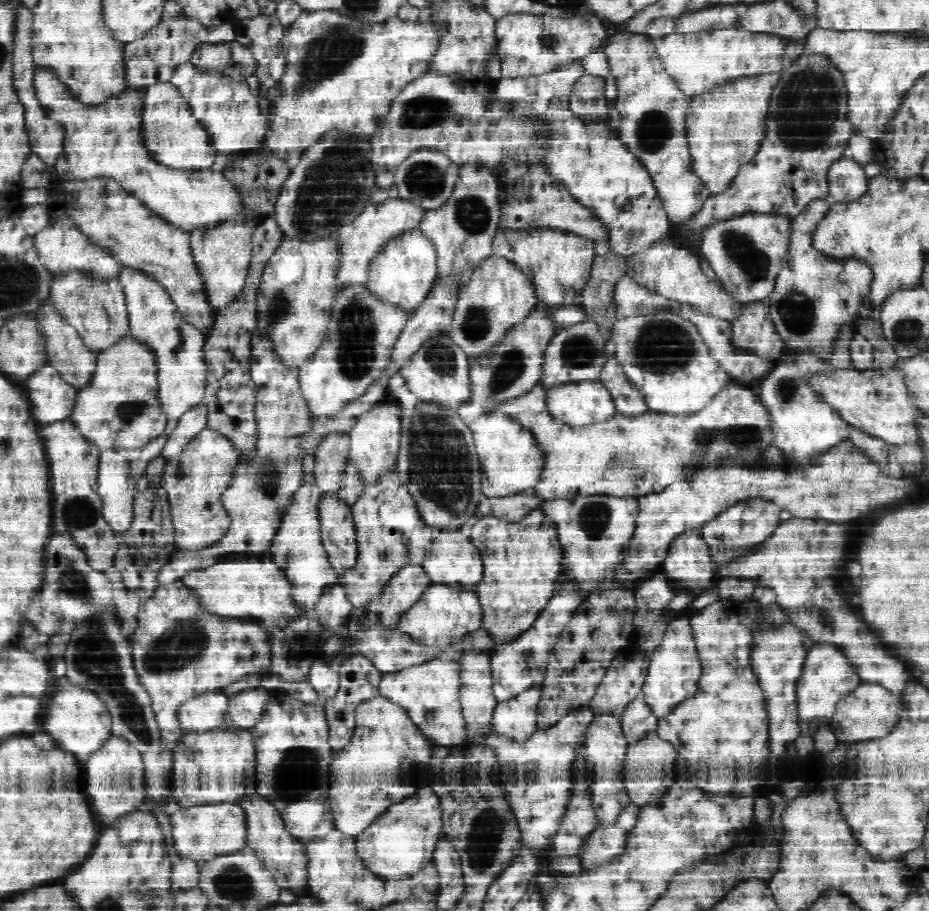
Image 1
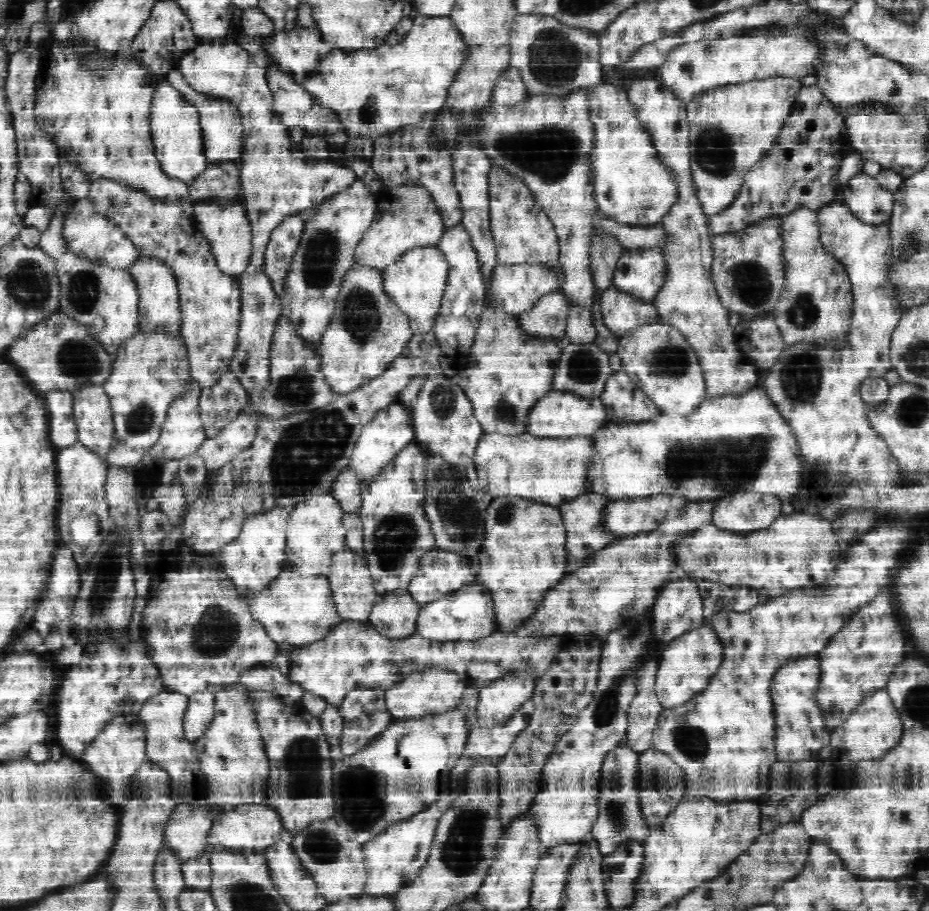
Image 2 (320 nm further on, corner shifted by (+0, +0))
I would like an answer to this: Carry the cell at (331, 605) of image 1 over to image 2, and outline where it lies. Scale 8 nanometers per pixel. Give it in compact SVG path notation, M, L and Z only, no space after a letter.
M290 568L282 569L263 589L248 591L233 584L233 590L247 603L252 618L268 628L276 642L286 642L293 648L310 645L326 637L343 620L336 609L334 593L327 576L299 575Z

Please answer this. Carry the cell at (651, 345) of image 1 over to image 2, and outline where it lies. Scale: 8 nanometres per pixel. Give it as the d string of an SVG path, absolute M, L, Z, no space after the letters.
M658 321L634 327L620 337L617 354L622 361L622 370L630 375L640 391L650 396L659 412L688 416L707 398L699 358L684 333L670 323Z

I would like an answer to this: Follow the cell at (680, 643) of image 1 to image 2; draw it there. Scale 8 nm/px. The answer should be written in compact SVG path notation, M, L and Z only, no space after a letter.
M706 624L688 629L682 636L676 636L659 651L659 668L656 676L656 694L663 708L674 708L692 700L702 692L723 659L723 648L717 633Z

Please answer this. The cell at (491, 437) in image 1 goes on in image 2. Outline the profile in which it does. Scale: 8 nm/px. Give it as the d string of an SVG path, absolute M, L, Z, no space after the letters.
M499 432L483 433L473 452L473 464L480 486L496 498L529 499L552 505L572 501L587 493L584 472L587 469L589 437L552 438L524 433L506 436Z

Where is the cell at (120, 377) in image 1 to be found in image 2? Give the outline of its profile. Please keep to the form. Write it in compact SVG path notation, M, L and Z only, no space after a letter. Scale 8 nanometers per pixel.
M138 332L120 345L118 353L114 356L114 362L112 362L112 372L103 384L106 394L109 396L112 415L114 415L112 444L105 454L105 460L110 465L128 467L136 464L155 444L160 436L164 420L166 420L169 402L184 391L184 386L188 384L188 376L190 376L188 362L188 352L182 337L176 339L169 334Z

